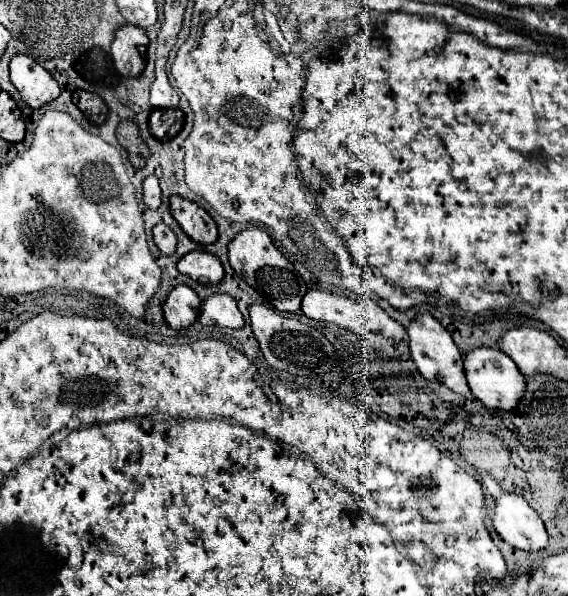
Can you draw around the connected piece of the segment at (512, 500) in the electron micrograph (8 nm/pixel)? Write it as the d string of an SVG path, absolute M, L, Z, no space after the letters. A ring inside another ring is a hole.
M503 494L497 500L493 526L499 536L517 550L541 552L547 548L549 536L539 514L515 494Z

